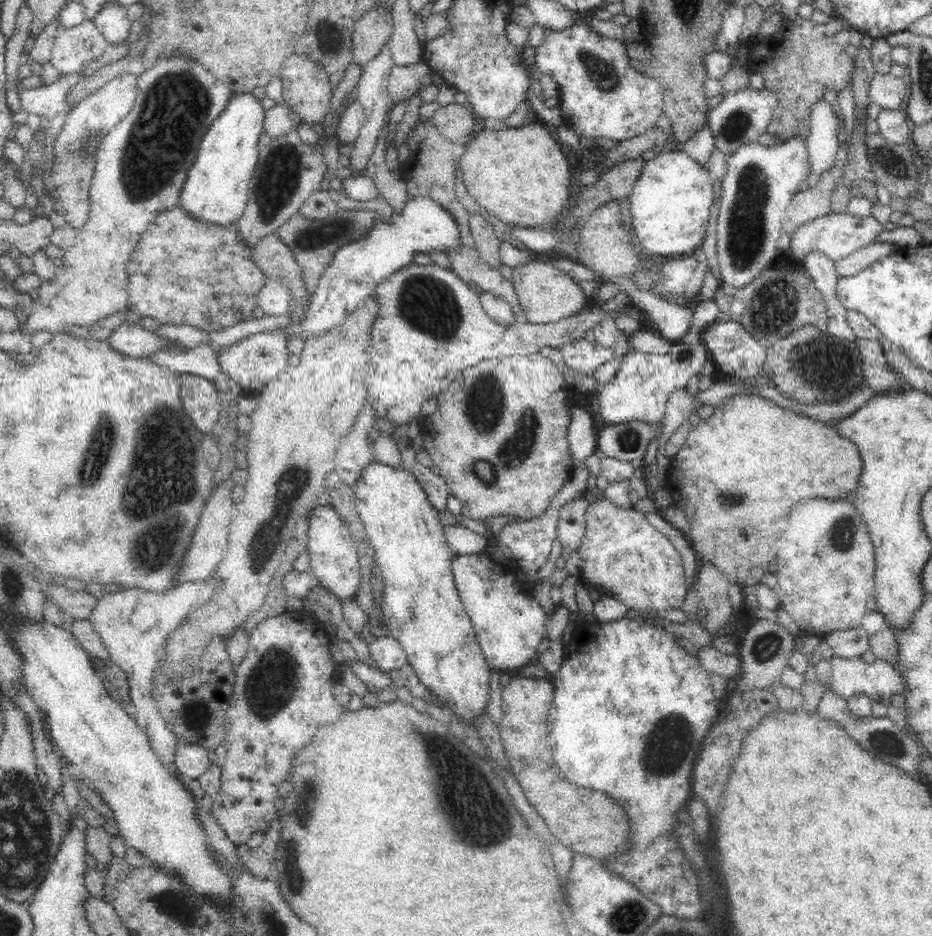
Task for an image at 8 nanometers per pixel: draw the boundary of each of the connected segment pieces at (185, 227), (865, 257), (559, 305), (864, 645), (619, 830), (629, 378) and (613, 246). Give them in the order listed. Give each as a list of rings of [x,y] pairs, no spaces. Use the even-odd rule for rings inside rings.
[[[174,207],[159,213],[136,243],[126,262],[128,307],[134,312],[160,320],[161,324],[190,325],[207,333],[252,319],[256,296],[266,276],[253,262],[252,248],[238,239],[234,225],[218,227],[200,223],[190,219],[184,209]]]
[[[872,242],[869,245],[863,246],[855,252],[852,252],[850,256],[839,259],[834,264],[834,271],[836,271],[836,277],[844,278],[854,276],[858,274],[862,269],[875,264],[878,260],[889,256],[892,252],[891,244],[875,243]]]
[[[530,260],[522,267],[512,268],[510,281],[518,303],[526,314],[530,324],[548,324],[566,317],[582,313],[590,307],[590,299],[570,279],[564,271],[554,268],[551,263],[533,262]]]
[[[861,625],[846,630],[834,630],[823,635],[833,650],[833,656],[851,659],[861,657],[868,651],[870,635]]]
[[[505,678],[501,693],[501,722],[498,724],[504,752],[528,802],[538,810],[538,815],[544,819],[560,846],[603,864],[613,863],[626,852],[622,848],[628,842],[624,840],[628,838],[626,814],[604,792],[578,788],[558,770],[547,743],[549,710],[553,700],[554,689],[550,679]]]
[[[676,342],[670,352],[652,356],[642,352],[632,352],[620,359],[614,378],[599,385],[599,416],[604,424],[620,422],[644,422],[648,425],[660,425],[665,417],[665,408],[670,394],[678,388],[684,388],[694,374],[702,372],[708,360],[702,343],[690,347]]]
[[[610,201],[599,206],[582,224],[581,236],[577,244],[578,263],[589,268],[593,272],[595,280],[601,283],[614,282],[617,278],[633,278],[638,272],[640,264],[627,234],[620,213],[619,201]]]

